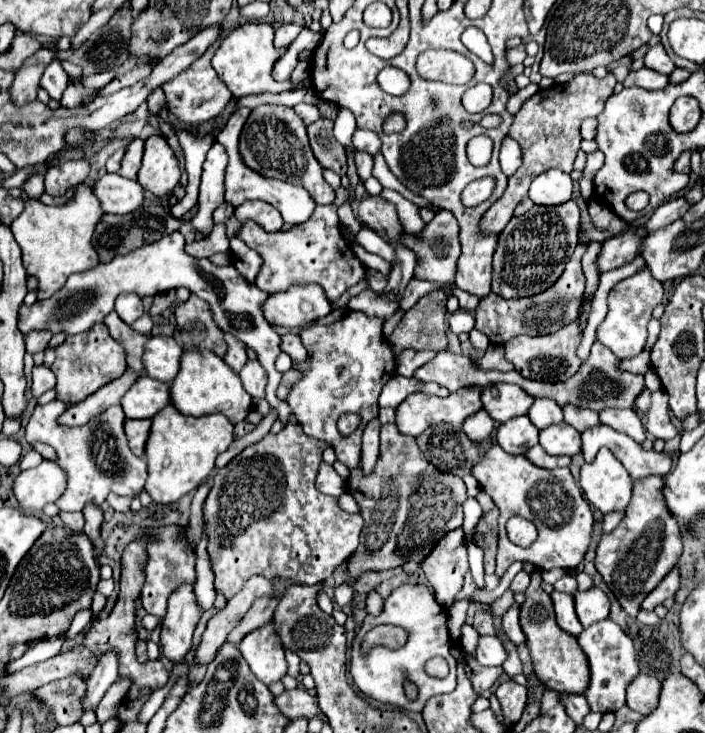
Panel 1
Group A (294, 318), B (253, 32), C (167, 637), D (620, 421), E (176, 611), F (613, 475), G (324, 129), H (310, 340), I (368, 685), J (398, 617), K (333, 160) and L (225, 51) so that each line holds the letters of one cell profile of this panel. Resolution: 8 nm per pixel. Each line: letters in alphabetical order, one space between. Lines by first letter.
A
B L
C E
D
F
G K
H
I J

